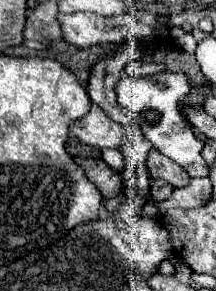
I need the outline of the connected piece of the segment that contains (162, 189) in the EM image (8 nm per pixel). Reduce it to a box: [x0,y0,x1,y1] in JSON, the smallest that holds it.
[149,180,174,201]

